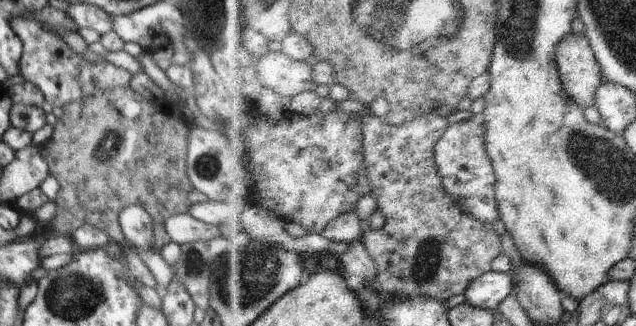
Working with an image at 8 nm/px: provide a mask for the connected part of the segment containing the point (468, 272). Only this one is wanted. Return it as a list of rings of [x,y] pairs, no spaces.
[[[369,107],[353,114],[363,115],[365,119],[360,122],[365,123],[366,165],[372,178],[372,195],[377,197],[387,217],[384,229],[368,232],[363,238],[378,264],[378,291],[385,297],[435,297],[445,302],[467,293],[479,277],[493,272],[493,263],[504,254],[504,236],[497,233],[493,223],[480,221],[467,213],[461,199],[449,195],[445,189],[445,179],[437,165],[437,145],[452,127],[451,123],[437,112],[397,127],[387,124],[383,117],[374,116]]]

